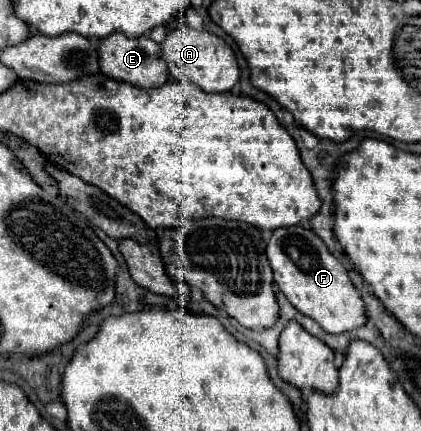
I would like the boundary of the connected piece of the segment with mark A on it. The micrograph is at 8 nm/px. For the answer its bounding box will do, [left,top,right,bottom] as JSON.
[161,26,239,92]

